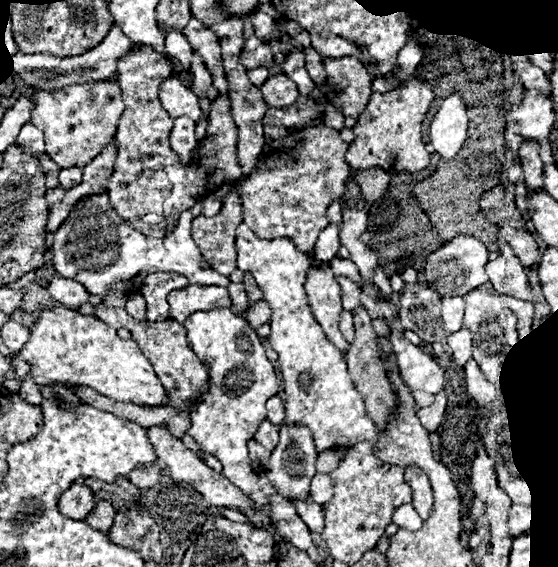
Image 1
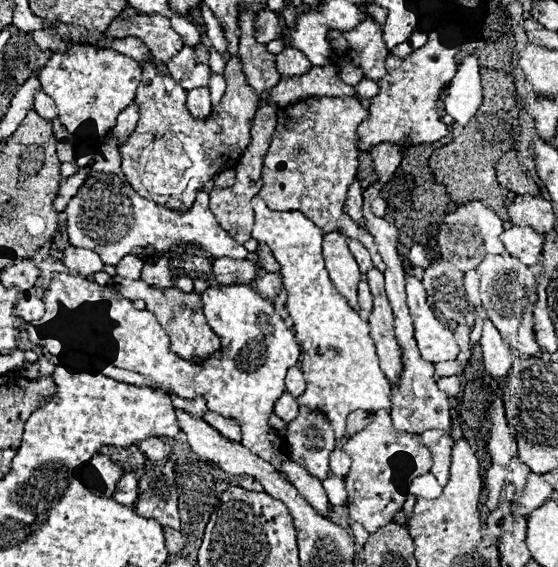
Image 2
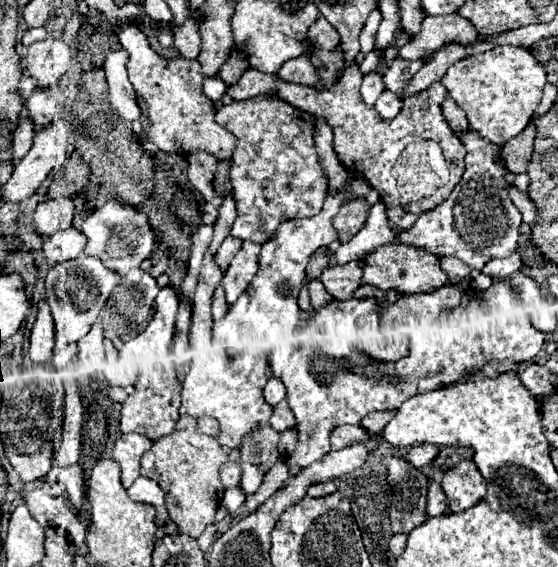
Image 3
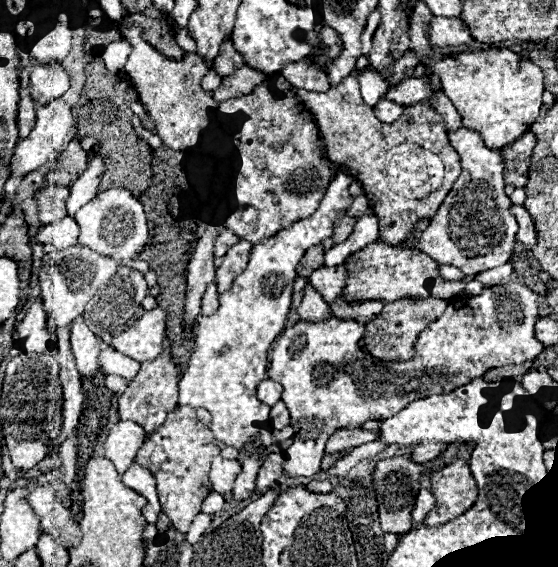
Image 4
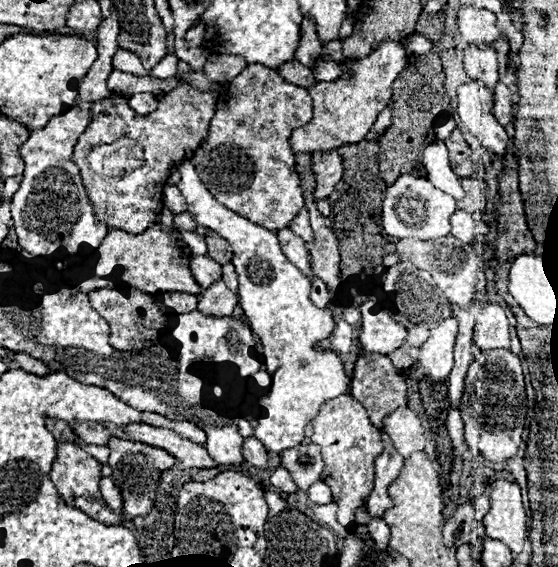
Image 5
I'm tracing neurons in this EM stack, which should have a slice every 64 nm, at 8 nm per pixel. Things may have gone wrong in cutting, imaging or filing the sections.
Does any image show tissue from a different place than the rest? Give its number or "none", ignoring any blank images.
none

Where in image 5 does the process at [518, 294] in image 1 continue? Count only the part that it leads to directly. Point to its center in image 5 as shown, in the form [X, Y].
[466, 227]

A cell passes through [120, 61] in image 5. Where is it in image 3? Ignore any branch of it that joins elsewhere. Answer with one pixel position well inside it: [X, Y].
[435, 31]

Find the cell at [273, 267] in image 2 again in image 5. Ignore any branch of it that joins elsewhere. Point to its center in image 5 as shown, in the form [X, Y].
[219, 249]

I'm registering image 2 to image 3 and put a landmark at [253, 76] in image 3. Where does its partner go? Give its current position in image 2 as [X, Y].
[331, 72]

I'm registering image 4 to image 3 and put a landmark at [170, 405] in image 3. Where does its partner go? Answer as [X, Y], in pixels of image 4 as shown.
[166, 396]

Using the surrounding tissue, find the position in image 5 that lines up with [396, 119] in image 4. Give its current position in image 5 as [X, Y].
[136, 107]

